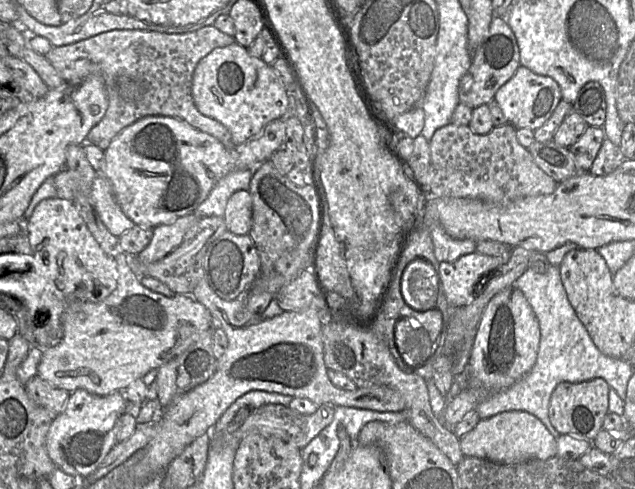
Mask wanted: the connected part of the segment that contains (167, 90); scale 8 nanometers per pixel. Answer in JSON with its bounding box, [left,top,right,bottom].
[45,25,235,151]

